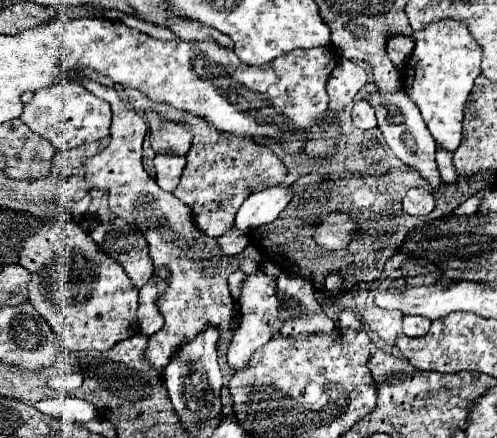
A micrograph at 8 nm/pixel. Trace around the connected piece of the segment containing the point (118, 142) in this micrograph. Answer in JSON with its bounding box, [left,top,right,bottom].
[82,78,262,376]

